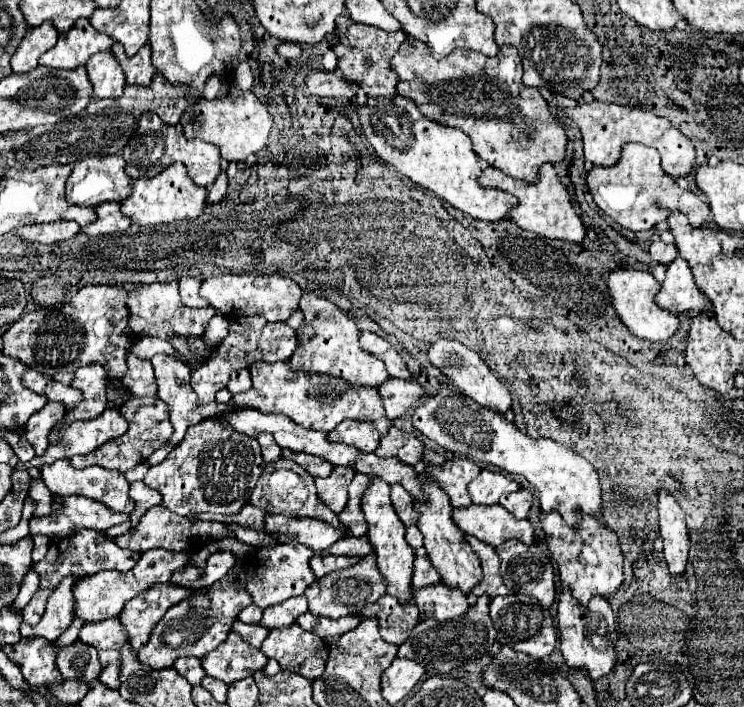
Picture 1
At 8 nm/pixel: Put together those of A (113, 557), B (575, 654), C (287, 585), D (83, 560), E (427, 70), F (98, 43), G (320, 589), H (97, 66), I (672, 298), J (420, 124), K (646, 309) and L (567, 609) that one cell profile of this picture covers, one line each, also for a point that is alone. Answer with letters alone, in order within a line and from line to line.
A D
B L
C
E
F
G
H
I
J
K

